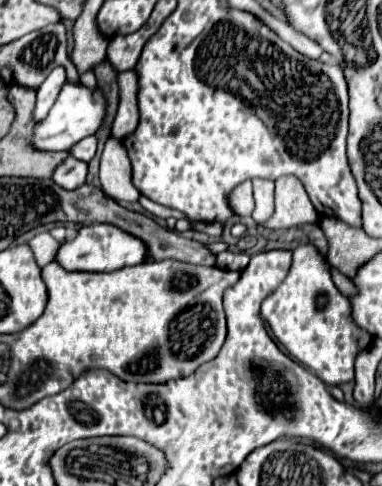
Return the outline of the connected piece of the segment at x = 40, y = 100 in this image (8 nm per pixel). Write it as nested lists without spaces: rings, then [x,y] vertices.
[[[57,66],[57,68],[45,78],[45,82],[41,84],[41,88],[37,90],[37,106],[35,106],[35,112],[33,112],[35,122],[39,122],[39,120],[43,120],[43,118],[47,116],[47,112],[51,110],[51,106],[53,106],[57,94],[59,94],[63,82],[65,82],[65,68],[59,68],[59,66]]]

